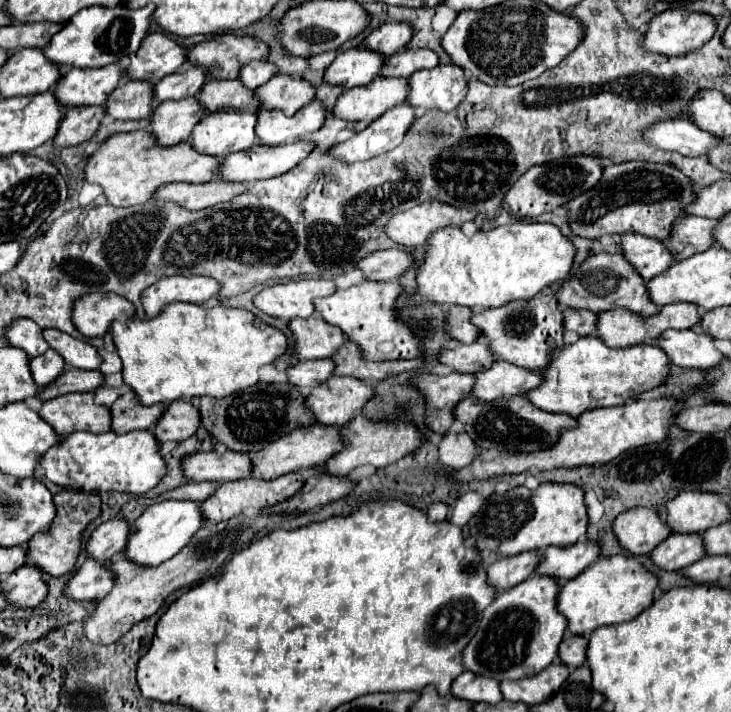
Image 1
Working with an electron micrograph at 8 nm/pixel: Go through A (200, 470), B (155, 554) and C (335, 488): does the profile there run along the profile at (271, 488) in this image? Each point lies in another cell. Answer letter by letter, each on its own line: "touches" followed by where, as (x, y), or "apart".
A: touches (236, 479)
B: touches (202, 512)
C: touches (292, 495)

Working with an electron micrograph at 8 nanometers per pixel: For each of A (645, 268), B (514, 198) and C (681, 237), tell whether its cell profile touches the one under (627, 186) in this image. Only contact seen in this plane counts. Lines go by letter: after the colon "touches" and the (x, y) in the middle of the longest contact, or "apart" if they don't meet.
A: touches (643, 235)
B: touches (588, 189)
C: touches (674, 227)

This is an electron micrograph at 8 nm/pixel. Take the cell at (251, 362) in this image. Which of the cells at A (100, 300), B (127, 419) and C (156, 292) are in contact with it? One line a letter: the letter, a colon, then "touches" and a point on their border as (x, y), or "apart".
A: touches (122, 319)
B: touches (143, 403)
C: touches (172, 303)

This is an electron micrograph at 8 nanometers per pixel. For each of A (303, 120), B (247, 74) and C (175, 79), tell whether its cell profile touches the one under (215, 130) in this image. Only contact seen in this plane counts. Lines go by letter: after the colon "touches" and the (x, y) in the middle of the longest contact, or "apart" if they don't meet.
A: touches (254, 125)
B: apart
C: apart

